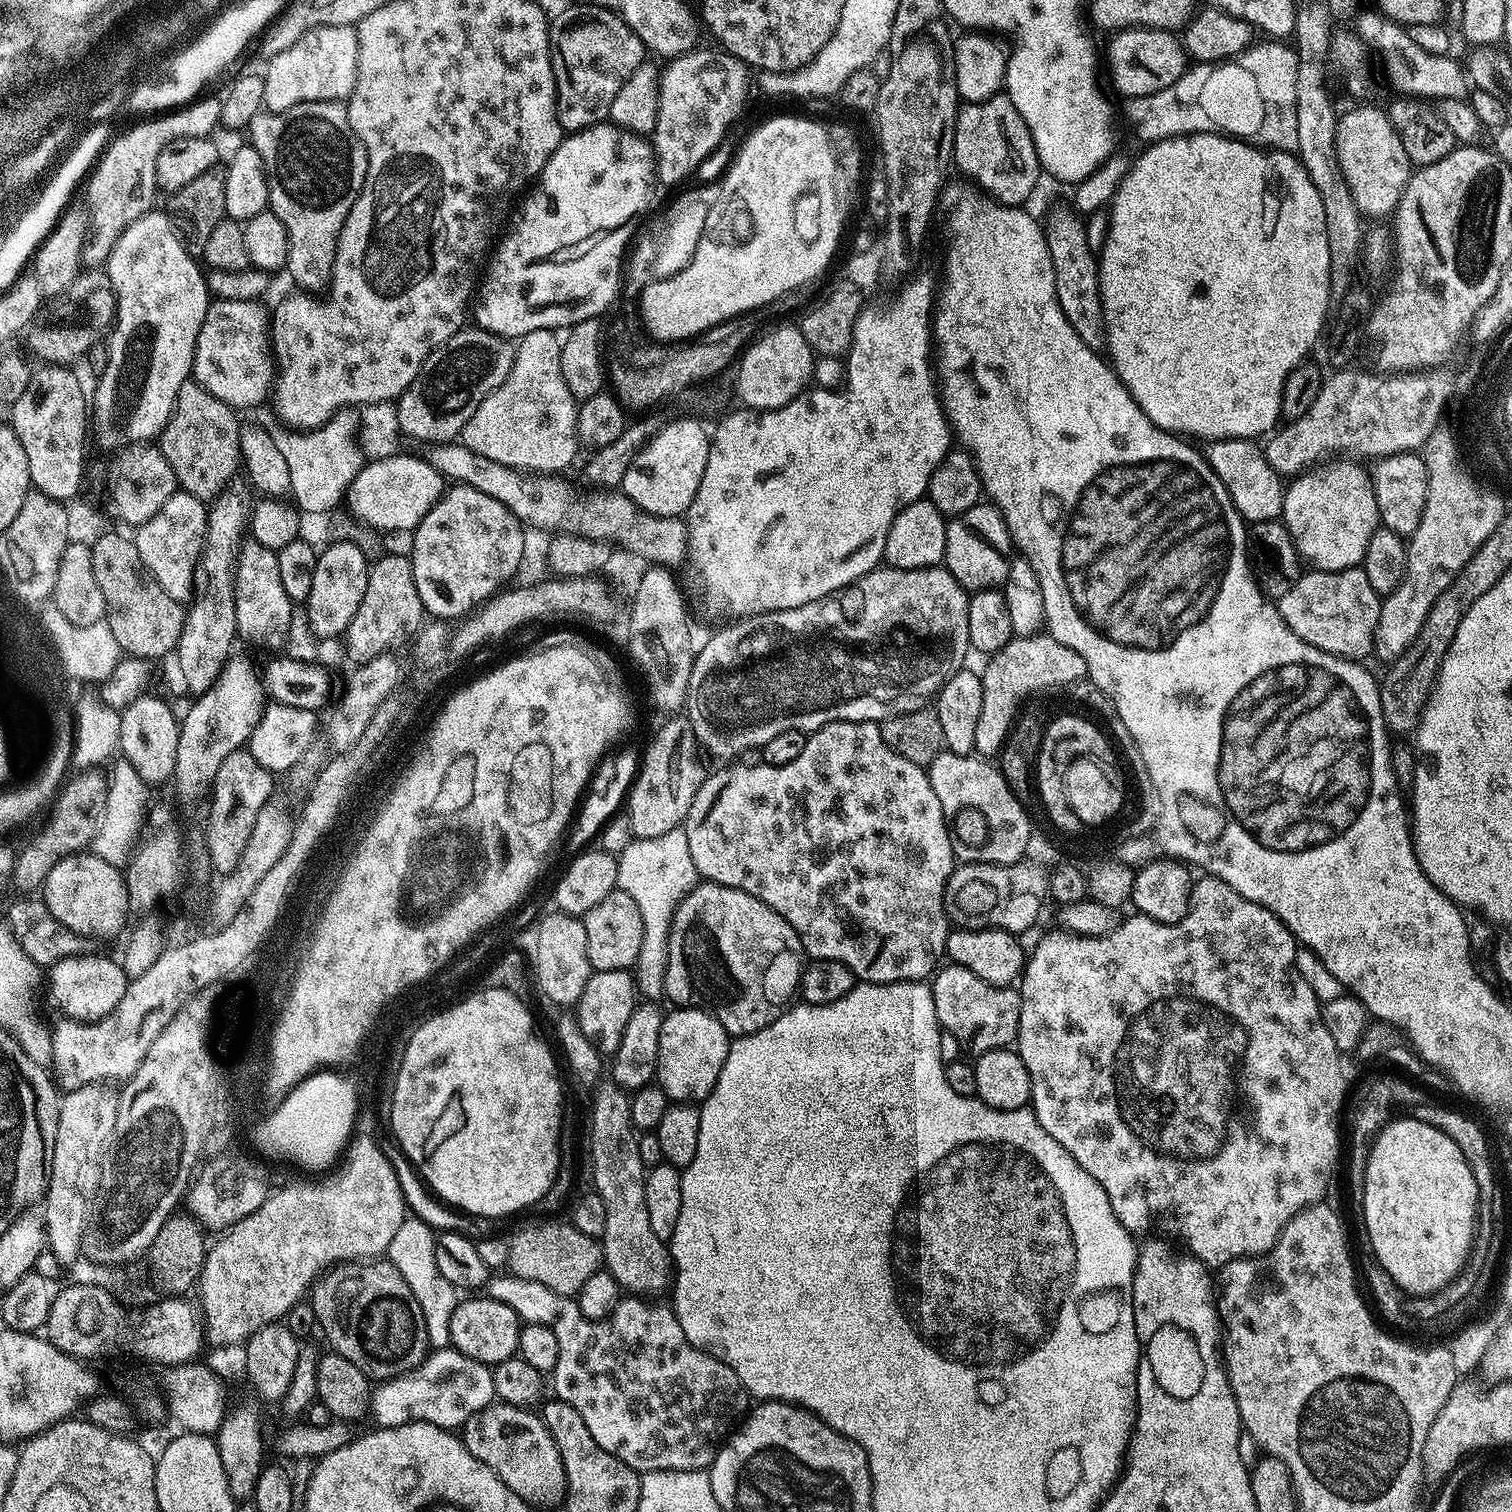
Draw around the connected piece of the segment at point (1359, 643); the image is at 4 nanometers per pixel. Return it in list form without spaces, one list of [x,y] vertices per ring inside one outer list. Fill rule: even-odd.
[[[1357,566],[1337,572],[1308,570],[1281,594],[1278,607],[1286,626],[1298,638],[1318,646],[1318,650],[1326,650],[1326,654],[1360,662],[1363,656],[1371,657],[1376,647],[1381,601],[1381,593],[1370,586],[1363,567]]]

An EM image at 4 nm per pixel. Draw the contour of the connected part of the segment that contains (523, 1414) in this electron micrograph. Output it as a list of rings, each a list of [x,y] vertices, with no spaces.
[[[493,1402],[488,1407],[478,1410],[462,1425],[464,1445],[474,1454],[478,1462],[482,1462],[518,1498],[522,1498],[533,1509],[556,1508],[565,1503],[568,1495],[566,1470],[562,1466],[562,1454],[544,1425],[543,1419],[536,1416],[524,1406]]]

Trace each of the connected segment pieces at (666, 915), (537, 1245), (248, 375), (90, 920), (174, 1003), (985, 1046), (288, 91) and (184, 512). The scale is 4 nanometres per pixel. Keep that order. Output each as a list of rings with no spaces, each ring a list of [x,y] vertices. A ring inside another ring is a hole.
[[[683,827],[675,828],[658,838],[633,838],[618,854],[616,888],[630,894],[642,913],[642,946],[634,965],[639,995],[648,1002],[665,999],[664,975],[668,965],[668,935],[676,908],[698,883],[694,858],[690,858],[690,842]]]
[[[540,1220],[537,1224],[524,1224],[508,1240],[507,1267],[511,1275],[538,1282],[550,1290],[554,1290],[563,1296],[575,1297],[581,1286],[590,1278],[590,1274],[601,1271],[602,1268],[602,1244],[597,1237],[582,1234],[571,1222],[564,1224],[560,1220]]]
[[[213,299],[209,303],[206,310],[206,318],[202,322],[202,330],[198,330],[198,338],[196,339],[196,349],[194,350],[194,358],[192,359],[192,376],[197,384],[202,385],[206,390],[210,390],[210,394],[214,394],[214,398],[218,398],[222,402],[226,402],[234,410],[240,408],[252,408],[263,405],[264,400],[269,399],[270,393],[274,388],[274,348],[270,343],[270,312],[263,308],[260,300],[243,300],[242,302],[230,302],[229,300]]]
[[[77,854],[62,858],[50,870],[42,885],[42,899],[54,918],[77,935],[116,936],[128,920],[128,888],[129,881],[119,867],[93,854]]]
[[[165,947],[161,956],[146,974],[129,979],[126,994],[122,994],[122,1002],[110,1010],[110,1014],[101,1020],[85,1022],[60,1018],[57,1024],[51,1025],[52,1030],[52,1061],[50,1072],[55,1083],[64,1092],[73,1092],[87,1084],[97,1084],[107,1081],[108,1077],[114,1080],[127,1082],[138,1070],[138,1066],[146,1058],[154,1038],[162,1034],[162,1030],[178,1014],[178,1010],[192,996],[192,988],[184,984],[184,972],[192,968],[192,960],[196,960],[196,972],[200,972],[200,984],[204,986],[204,956],[172,956],[172,951]]]
[[[948,962],[945,965],[945,968],[942,969],[943,967],[941,967],[930,980],[937,1025],[941,1029],[949,1031],[950,1034],[954,1034],[954,1037],[960,1043],[961,1049],[965,1053],[972,1052],[973,1057],[986,1054],[995,1048],[1006,1048],[1015,1045],[1018,1022],[1020,1021],[1019,991],[1012,986],[999,988],[990,982],[982,982],[982,978],[978,978],[978,974],[970,974],[970,970],[966,970],[957,964]]]
[[[321,24],[320,27],[310,30],[290,50],[282,50],[275,58],[277,63],[287,62],[288,76],[284,79],[282,73],[270,68],[263,73],[264,77],[264,108],[269,112],[285,112],[302,102],[315,100],[339,100],[352,95],[356,81],[356,63],[358,62],[358,42],[356,41],[355,27],[346,24]]]
[[[177,490],[173,496],[150,518],[145,524],[139,525],[135,529],[134,539],[138,546],[138,554],[142,562],[152,573],[152,577],[170,594],[170,598],[181,602],[188,602],[194,596],[194,574],[196,573],[196,563],[200,560],[200,553],[204,550],[204,536],[208,532],[208,508],[205,501],[194,498],[189,492]]]

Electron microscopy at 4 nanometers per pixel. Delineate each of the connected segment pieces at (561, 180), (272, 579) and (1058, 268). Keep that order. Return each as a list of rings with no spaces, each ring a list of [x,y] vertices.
[[[611,122],[591,124],[580,132],[565,135],[558,146],[558,150],[554,150],[554,154],[548,159],[546,166],[540,172],[538,183],[523,197],[523,200],[525,199],[524,205],[520,208],[520,217],[517,218],[516,225],[512,229],[510,229],[511,227],[507,229],[507,232],[509,231],[508,237],[504,241],[501,239],[495,245],[494,251],[487,261],[486,271],[483,273],[482,283],[478,288],[478,299],[474,304],[474,312],[476,308],[475,323],[479,327],[490,330],[499,336],[524,338],[529,334],[539,333],[541,330],[560,330],[556,328],[567,330],[573,324],[583,320],[594,320],[603,317],[603,312],[615,302],[616,295],[619,297],[622,292],[622,261],[625,259],[626,249],[628,248],[624,236],[626,235],[626,230],[635,231],[637,226],[634,222],[630,222],[630,214],[635,214],[638,211],[638,206],[643,206],[650,200],[648,184],[653,183],[655,185],[658,180],[656,175],[656,153],[653,145],[649,141],[647,144],[644,140],[647,139],[643,135],[627,132],[620,128],[619,125]]]
[[[245,539],[239,546],[236,554],[236,565],[232,577],[234,584],[234,602],[236,603],[236,636],[246,643],[253,644],[256,648],[280,648],[288,631],[292,628],[292,608],[294,602],[282,590],[282,577],[278,575],[278,558],[273,549],[259,544],[257,540]]]
[[[1075,207],[1056,208],[1043,221],[1044,237],[1054,262],[1054,286],[1058,290],[1058,306],[1066,314],[1066,322],[1074,326],[1080,342],[1100,350],[1105,347],[1104,311],[1100,301],[1100,272],[1094,248],[1088,245],[1088,232],[1080,221],[1081,213]]]

